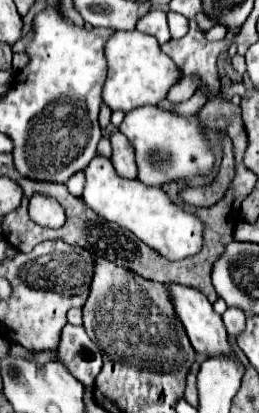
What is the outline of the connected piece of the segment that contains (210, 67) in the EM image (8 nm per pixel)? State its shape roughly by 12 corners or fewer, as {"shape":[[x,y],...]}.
{"shape":[[192,22],[162,50],[184,76],[218,90],[216,60],[228,42],[208,42]]}

